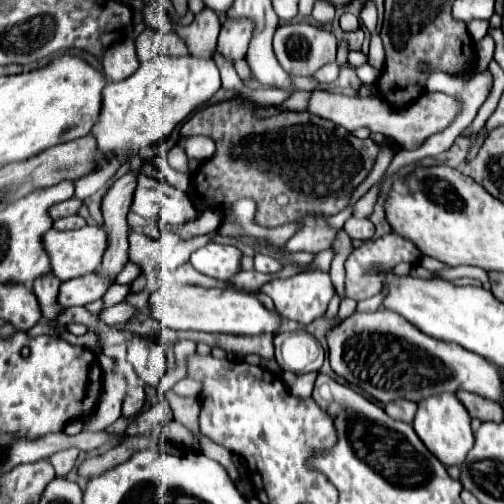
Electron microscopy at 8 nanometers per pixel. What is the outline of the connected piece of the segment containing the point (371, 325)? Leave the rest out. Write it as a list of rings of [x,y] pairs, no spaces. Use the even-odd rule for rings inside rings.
[[[355,311],[333,325],[325,337],[331,369],[381,405],[395,399],[423,401],[437,393],[457,393],[457,389],[471,391],[493,401],[501,399],[501,373],[493,363],[455,343],[437,341],[421,333],[393,311]]]

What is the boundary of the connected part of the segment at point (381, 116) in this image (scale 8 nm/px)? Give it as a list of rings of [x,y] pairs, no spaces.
[[[315,91],[311,101],[309,101],[309,113],[315,113],[319,117],[327,117],[339,125],[343,125],[345,129],[359,129],[359,127],[369,127],[371,131],[389,135],[393,139],[397,139],[397,143],[401,145],[401,149],[417,149],[425,143],[425,139],[429,139],[431,135],[447,129],[455,117],[461,111],[461,101],[445,95],[445,93],[425,93],[423,97],[419,97],[417,101],[409,103],[407,109],[389,109],[389,105],[379,99],[379,97],[363,97],[363,99],[355,99],[355,97],[345,97],[345,95],[335,95],[335,93],[325,93],[325,91]]]

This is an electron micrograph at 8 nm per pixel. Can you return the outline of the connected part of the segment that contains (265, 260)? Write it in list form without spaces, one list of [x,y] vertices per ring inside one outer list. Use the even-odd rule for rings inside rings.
[[[255,255],[255,269],[261,273],[277,273],[283,265],[269,255]]]

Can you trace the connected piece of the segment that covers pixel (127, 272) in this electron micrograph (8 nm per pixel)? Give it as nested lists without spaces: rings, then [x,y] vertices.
[[[127,263],[123,269],[121,269],[121,273],[117,275],[117,283],[131,283],[131,281],[135,281],[137,277],[139,277],[139,273],[141,273],[141,267],[137,265],[137,263]]]

